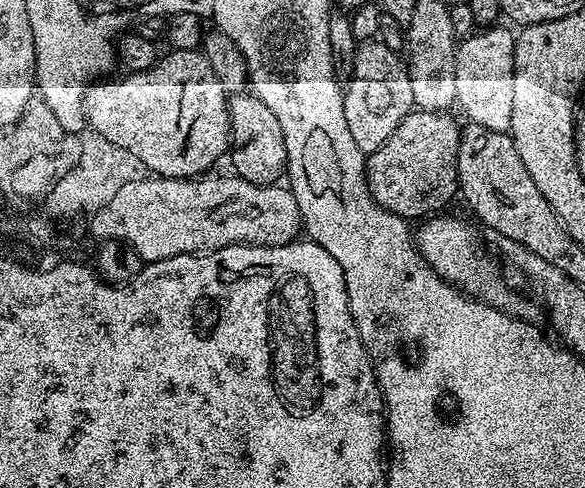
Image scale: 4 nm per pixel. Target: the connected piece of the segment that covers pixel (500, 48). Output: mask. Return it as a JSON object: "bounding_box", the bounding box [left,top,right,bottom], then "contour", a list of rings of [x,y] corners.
{"bounding_box":[456,26,515,132],"contour":[[[490,26],[481,29],[480,33],[459,43],[456,60],[456,101],[463,112],[471,119],[470,122],[490,129],[493,132],[507,132],[511,126],[513,109],[513,87],[515,86],[515,35],[503,26]]]}

